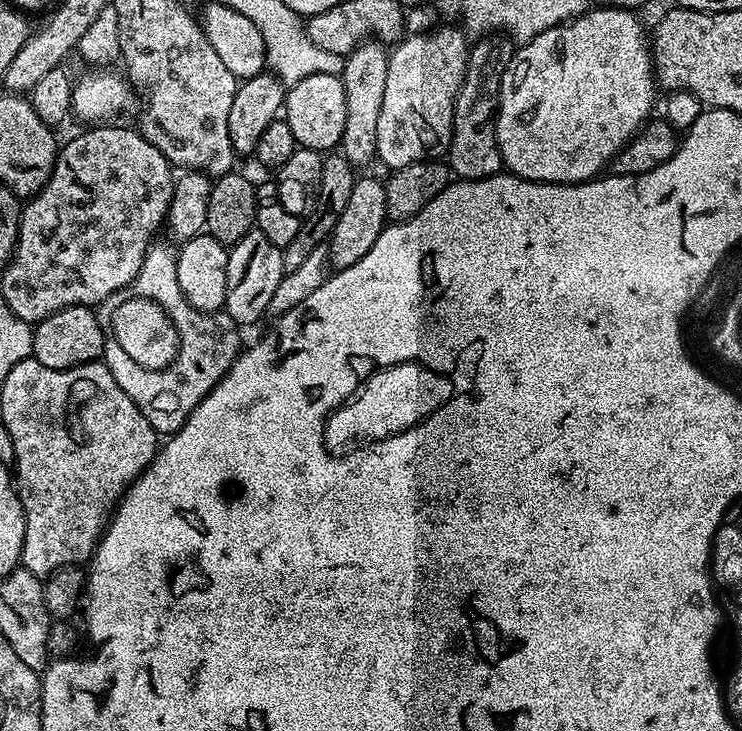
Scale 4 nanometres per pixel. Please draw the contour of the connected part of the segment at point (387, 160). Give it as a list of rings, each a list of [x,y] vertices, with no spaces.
[[[437,26],[417,36],[405,35],[388,53],[376,156],[391,170],[439,157],[447,153],[452,140],[454,106],[468,69],[470,40],[459,27],[444,27]]]

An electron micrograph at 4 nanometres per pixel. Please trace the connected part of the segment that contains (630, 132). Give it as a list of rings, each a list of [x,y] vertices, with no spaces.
[[[592,6],[580,16],[575,16],[565,24],[554,26],[517,47],[520,49],[513,54],[512,60],[510,56],[504,65],[504,73],[500,75],[500,105],[496,107],[496,141],[503,167],[511,175],[521,176],[523,180],[538,180],[541,184],[583,184],[595,180],[611,165],[616,155],[632,141],[633,136],[649,123],[653,115],[652,107],[656,104],[658,85],[652,61],[650,36],[647,31],[644,33],[644,28],[636,15],[635,11],[627,8]]]

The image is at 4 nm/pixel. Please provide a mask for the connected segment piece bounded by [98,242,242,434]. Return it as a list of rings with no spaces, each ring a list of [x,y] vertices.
[[[149,244],[148,253],[144,255],[144,261],[133,279],[136,286],[128,284],[120,291],[124,298],[130,298],[130,302],[148,302],[148,310],[164,313],[166,322],[172,327],[172,334],[176,334],[174,347],[167,353],[169,356],[165,358],[164,364],[147,368],[143,359],[126,356],[122,340],[110,340],[110,321],[114,319],[114,313],[118,314],[120,304],[112,304],[111,299],[106,299],[98,305],[100,329],[104,335],[103,363],[108,365],[118,386],[130,394],[130,402],[142,410],[142,418],[150,422],[157,434],[171,434],[182,427],[194,406],[198,406],[198,402],[228,373],[242,351],[241,329],[227,312],[203,312],[186,302],[176,277],[178,254],[171,248],[173,245],[168,244]]]

